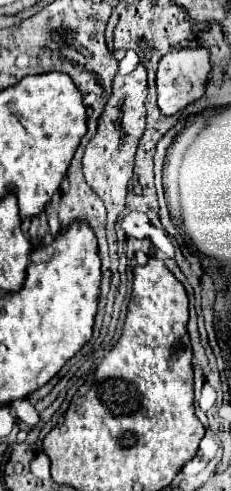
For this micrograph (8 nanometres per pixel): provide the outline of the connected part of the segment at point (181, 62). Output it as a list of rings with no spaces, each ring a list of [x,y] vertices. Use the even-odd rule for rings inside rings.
[[[180,49],[170,51],[158,63],[156,89],[158,89],[158,107],[164,115],[174,115],[186,105],[194,103],[204,95],[204,87],[210,75],[210,53],[208,49]]]

